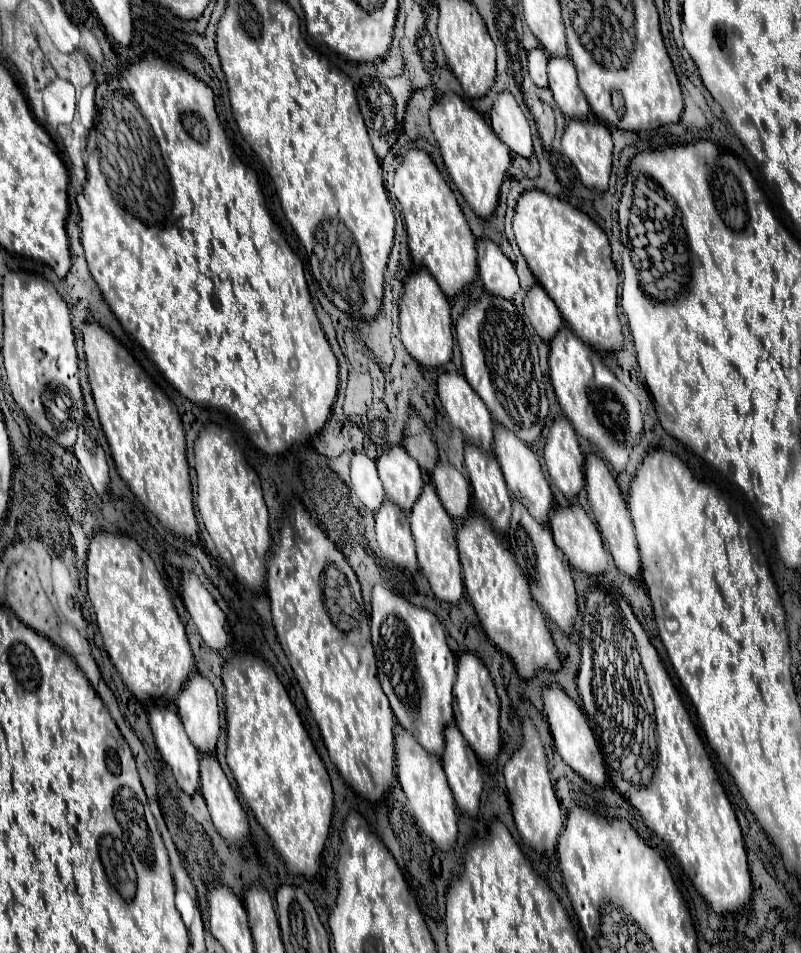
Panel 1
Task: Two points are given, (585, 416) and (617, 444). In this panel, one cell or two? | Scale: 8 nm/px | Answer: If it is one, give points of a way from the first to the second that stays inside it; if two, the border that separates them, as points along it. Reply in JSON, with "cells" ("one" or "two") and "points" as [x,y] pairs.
{"cells":"one","points":[[598,434]]}

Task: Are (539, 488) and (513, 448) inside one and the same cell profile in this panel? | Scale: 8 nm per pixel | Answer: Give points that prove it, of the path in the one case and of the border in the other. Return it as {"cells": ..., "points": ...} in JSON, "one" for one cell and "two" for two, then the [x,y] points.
{"cells":"one","points":[[521,479]]}

